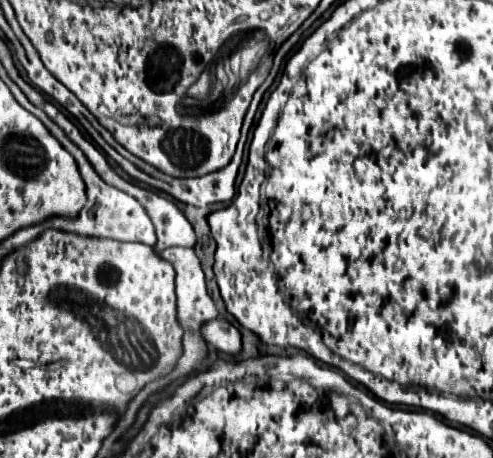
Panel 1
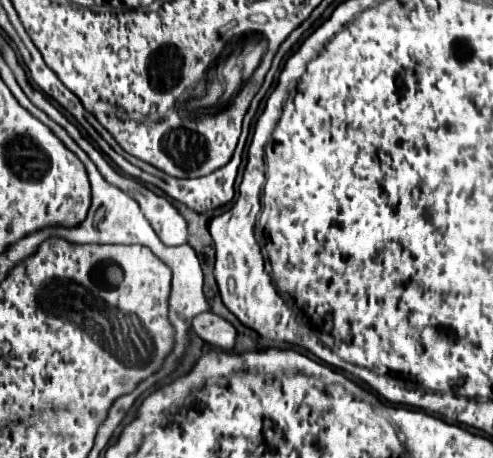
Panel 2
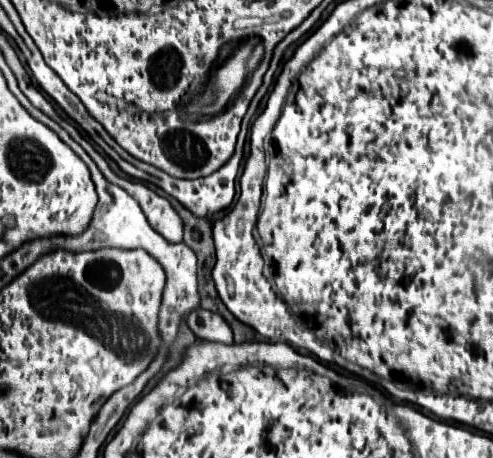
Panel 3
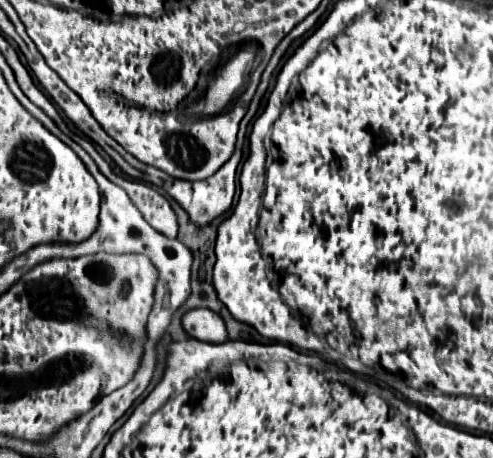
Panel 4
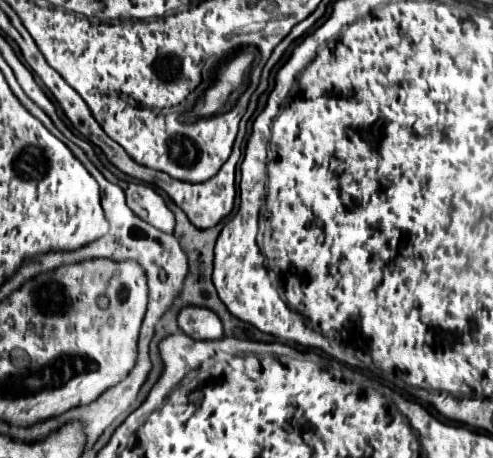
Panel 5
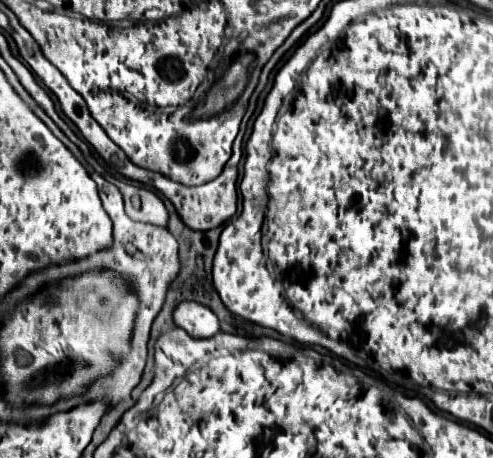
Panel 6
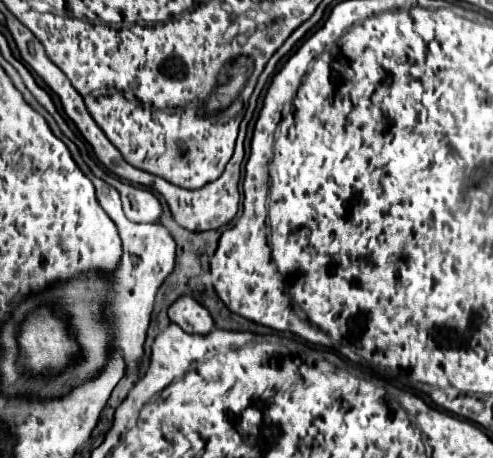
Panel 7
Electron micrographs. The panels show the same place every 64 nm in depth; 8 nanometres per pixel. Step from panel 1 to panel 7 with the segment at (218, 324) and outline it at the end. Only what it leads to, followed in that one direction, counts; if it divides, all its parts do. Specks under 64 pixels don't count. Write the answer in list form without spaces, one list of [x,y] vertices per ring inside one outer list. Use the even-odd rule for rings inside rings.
[[[180,296],[168,308],[168,316],[188,334],[208,334],[214,328],[208,310],[202,304],[198,304],[192,296]]]

